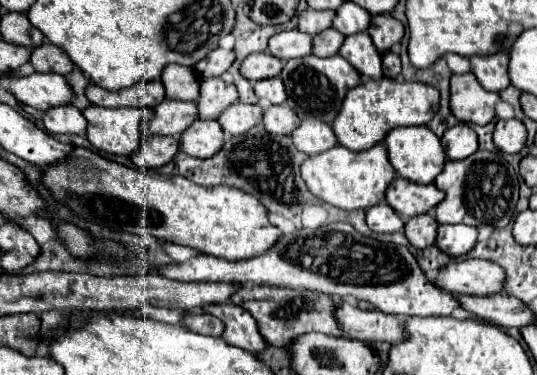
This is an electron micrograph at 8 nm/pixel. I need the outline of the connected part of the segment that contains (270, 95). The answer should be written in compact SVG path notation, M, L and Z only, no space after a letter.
M280 76L254 82L254 92L262 102L268 102L268 104L282 104L286 100L286 92Z

